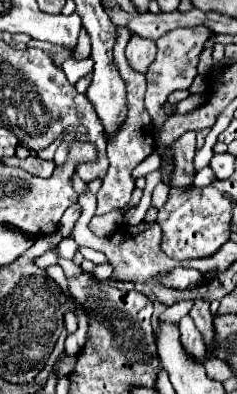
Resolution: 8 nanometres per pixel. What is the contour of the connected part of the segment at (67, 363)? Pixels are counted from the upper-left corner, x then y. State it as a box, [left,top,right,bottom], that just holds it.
[55,354,78,378]

